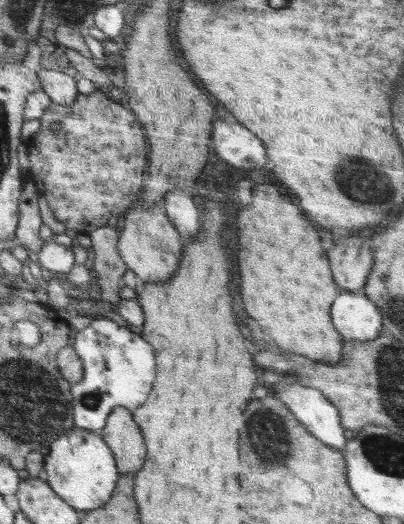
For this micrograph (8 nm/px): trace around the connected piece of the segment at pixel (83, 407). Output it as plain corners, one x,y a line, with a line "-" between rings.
98,315
84,330
76,334
73,347
76,354
79,354
83,366
82,380
71,387
73,422
78,428
86,428
95,433
100,432
108,420
108,415
117,407
126,407
134,413
132,408
144,404
156,376
156,360
154,360
152,346
146,340
142,340
138,330
120,327
107,317

